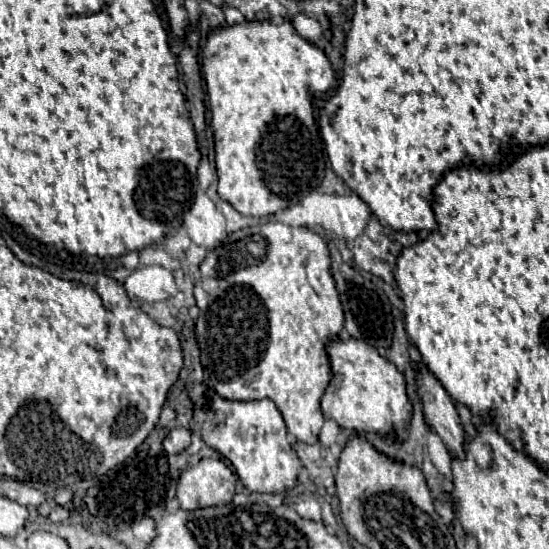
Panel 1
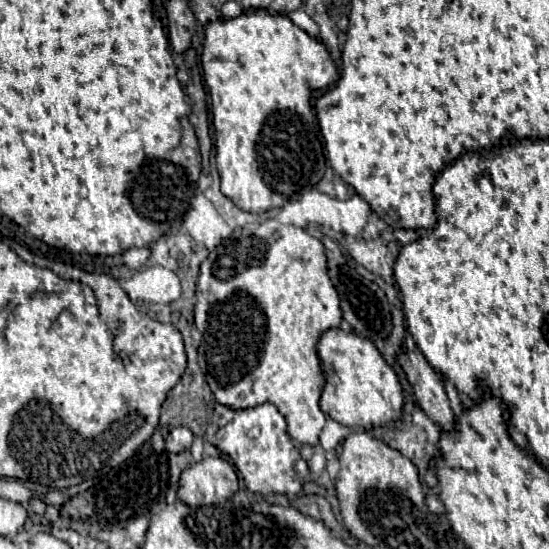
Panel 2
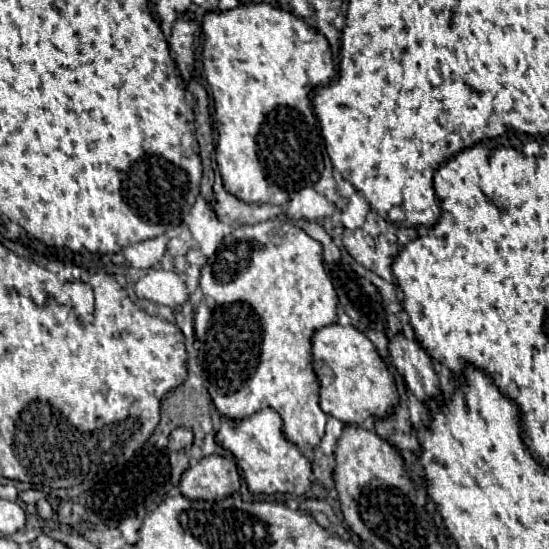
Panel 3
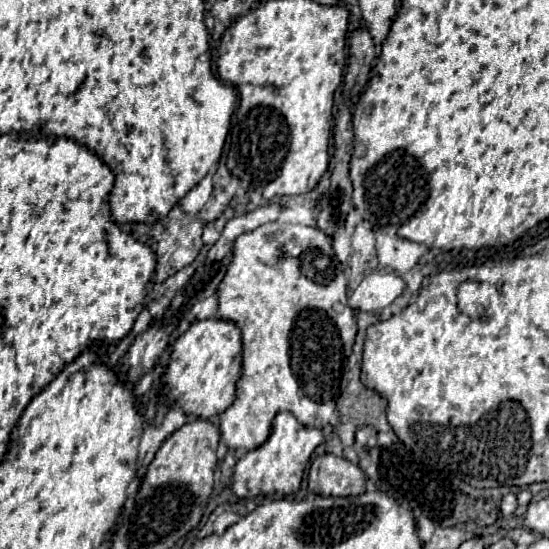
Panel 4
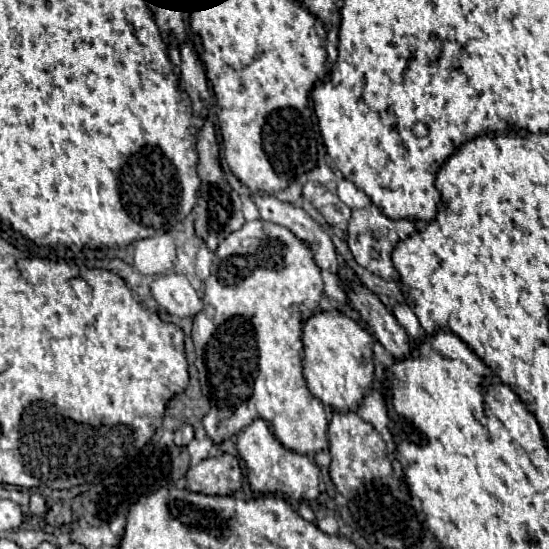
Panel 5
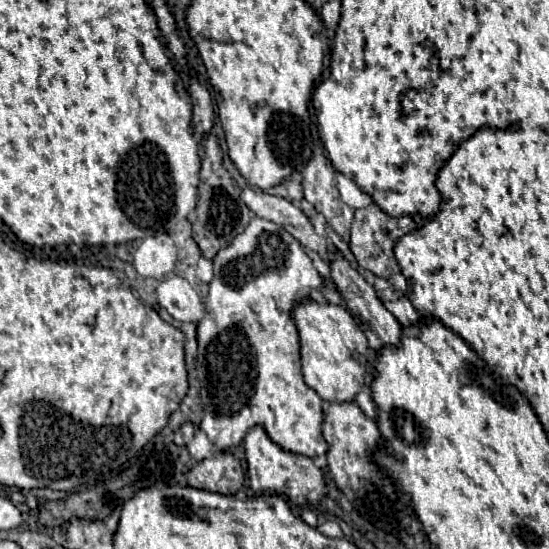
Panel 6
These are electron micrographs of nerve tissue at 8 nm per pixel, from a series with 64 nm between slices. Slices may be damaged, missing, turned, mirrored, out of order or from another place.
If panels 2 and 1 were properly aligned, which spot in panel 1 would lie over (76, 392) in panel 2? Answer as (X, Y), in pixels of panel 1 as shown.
(76, 392)

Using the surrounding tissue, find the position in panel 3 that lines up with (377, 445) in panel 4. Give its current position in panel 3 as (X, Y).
(171, 445)

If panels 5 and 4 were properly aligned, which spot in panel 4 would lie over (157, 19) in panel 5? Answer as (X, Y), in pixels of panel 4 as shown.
(391, 19)

